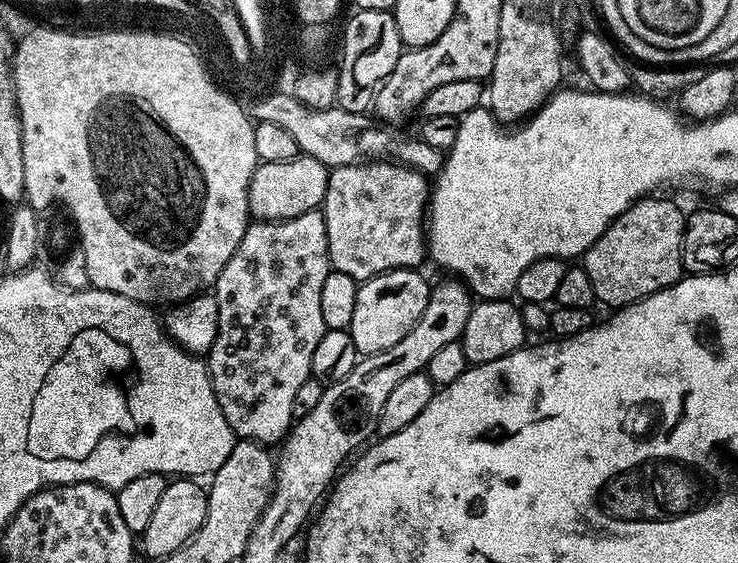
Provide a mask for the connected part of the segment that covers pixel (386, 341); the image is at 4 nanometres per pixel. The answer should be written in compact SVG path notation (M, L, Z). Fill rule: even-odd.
M391 268L363 281L358 287L358 298L354 298L354 318L347 329L352 333L357 353L369 356L390 350L394 342L402 342L402 338L414 330L414 322L422 318L429 291L430 280L416 268Z

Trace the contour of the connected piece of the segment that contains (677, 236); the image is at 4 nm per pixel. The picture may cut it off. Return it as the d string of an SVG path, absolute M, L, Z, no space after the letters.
M645 198L636 201L622 213L617 220L608 227L603 234L591 246L582 257L582 267L594 286L594 294L599 303L609 304L609 309L615 310L624 307L625 304L636 304L645 300L650 294L654 294L663 288L669 288L671 284L677 284L685 275L684 270L684 226L685 213L680 213L676 204L668 200L656 200L660 198Z

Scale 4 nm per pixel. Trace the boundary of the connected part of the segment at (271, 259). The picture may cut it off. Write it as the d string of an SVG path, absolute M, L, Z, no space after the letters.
M317 210L306 214L298 214L298 218L290 218L289 220L249 223L242 242L238 242L238 250L234 250L230 262L226 262L222 274L218 274L214 285L214 295L218 306L218 330L212 348L206 354L206 363L208 372L212 375L212 389L218 398L218 406L222 410L226 422L230 422L230 426L237 437L254 440L257 444L272 446L275 440L276 443L283 441L284 437L288 435L294 423L292 414L294 394L301 388L302 382L306 382L312 376L314 350L317 348L318 342L322 342L326 331L322 322L322 286L326 282L329 271L326 222L324 221L323 211Z

